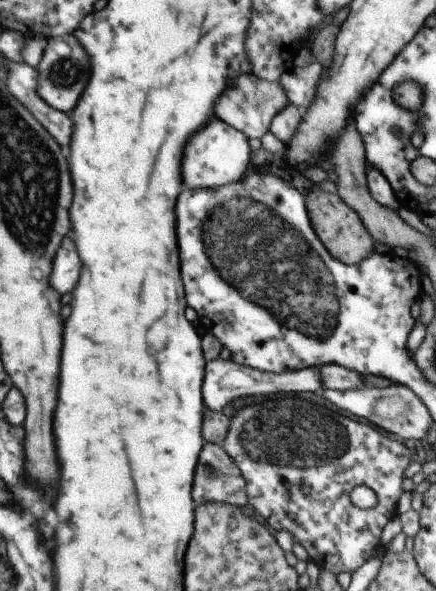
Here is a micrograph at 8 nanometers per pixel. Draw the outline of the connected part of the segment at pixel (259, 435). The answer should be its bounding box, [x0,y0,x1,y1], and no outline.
[221,396,412,575]

